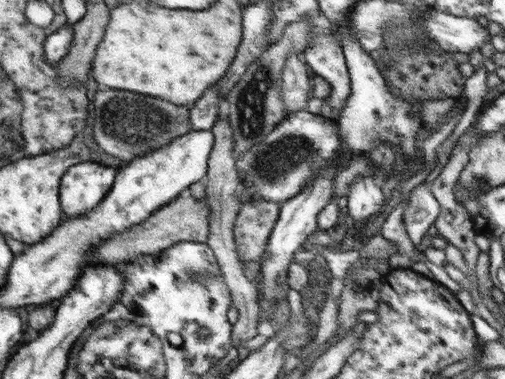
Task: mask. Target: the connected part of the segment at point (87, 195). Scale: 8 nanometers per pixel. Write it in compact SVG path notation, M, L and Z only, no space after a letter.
M91 161L69 169L61 195L65 197L65 211L73 219L91 213L112 193L117 177L117 169Z

